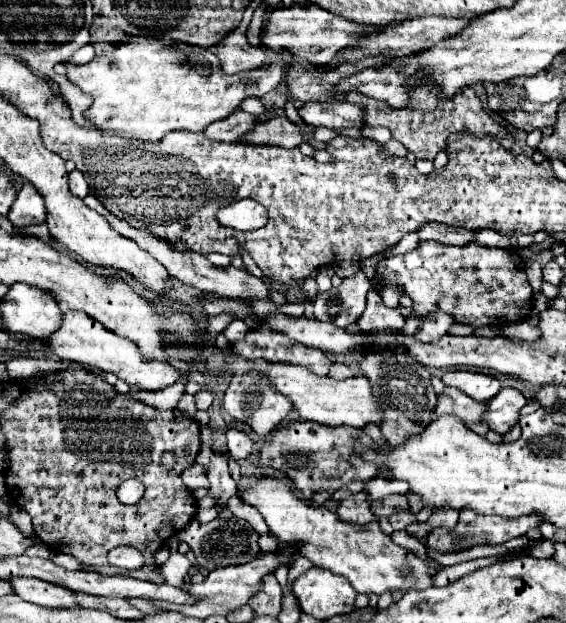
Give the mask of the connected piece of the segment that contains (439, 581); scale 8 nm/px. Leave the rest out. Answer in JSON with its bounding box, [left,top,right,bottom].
[432,558,498,586]

